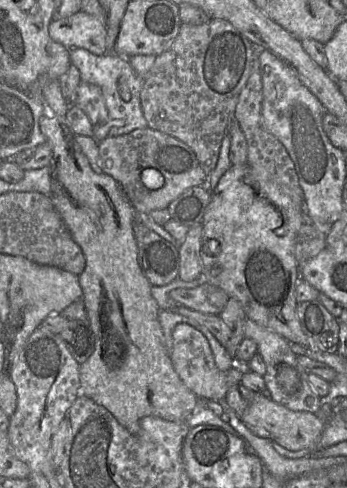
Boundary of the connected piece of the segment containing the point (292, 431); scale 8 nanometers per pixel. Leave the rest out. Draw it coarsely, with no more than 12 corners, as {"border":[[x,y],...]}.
{"border":[[254,393],[240,419],[253,434],[291,451],[318,451],[315,414]]}

